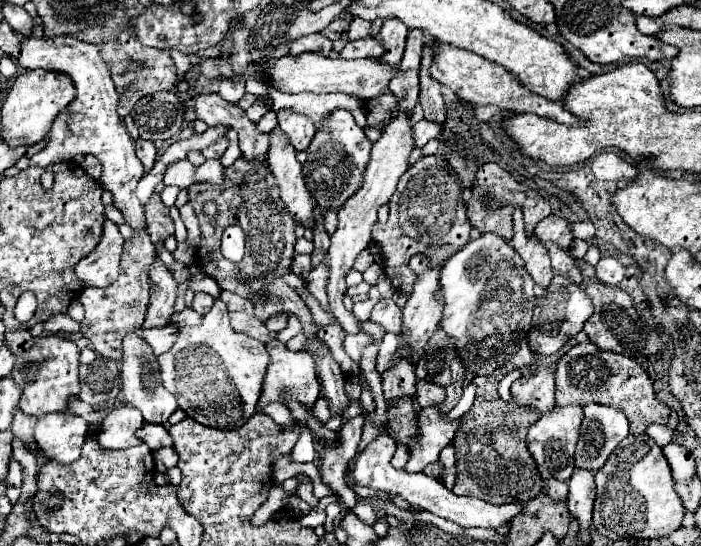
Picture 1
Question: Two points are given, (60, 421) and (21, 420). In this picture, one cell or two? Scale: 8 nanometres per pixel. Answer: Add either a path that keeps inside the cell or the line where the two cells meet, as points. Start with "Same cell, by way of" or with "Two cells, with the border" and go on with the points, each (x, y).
Two cells, with the border (37, 419), (37, 423), (35, 425), (34, 430), (34, 440), (35, 443), (37, 443), (37, 447), (41, 450), (41, 453)

